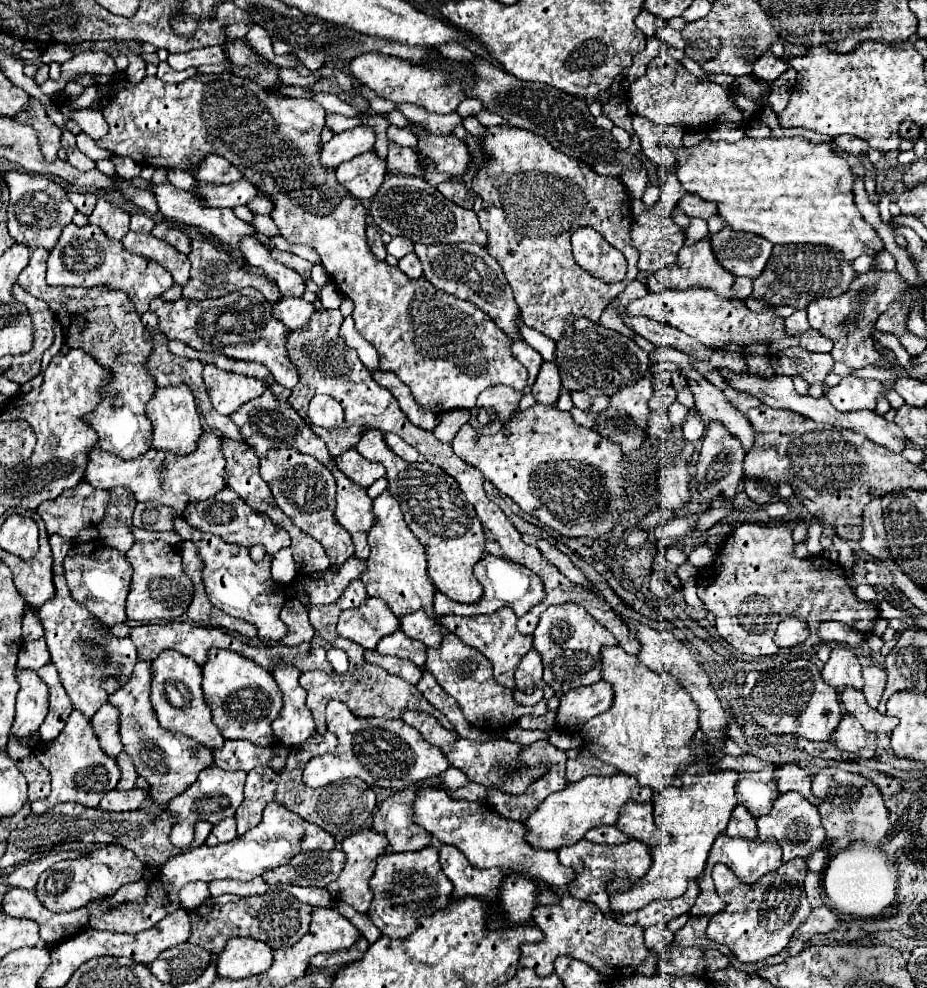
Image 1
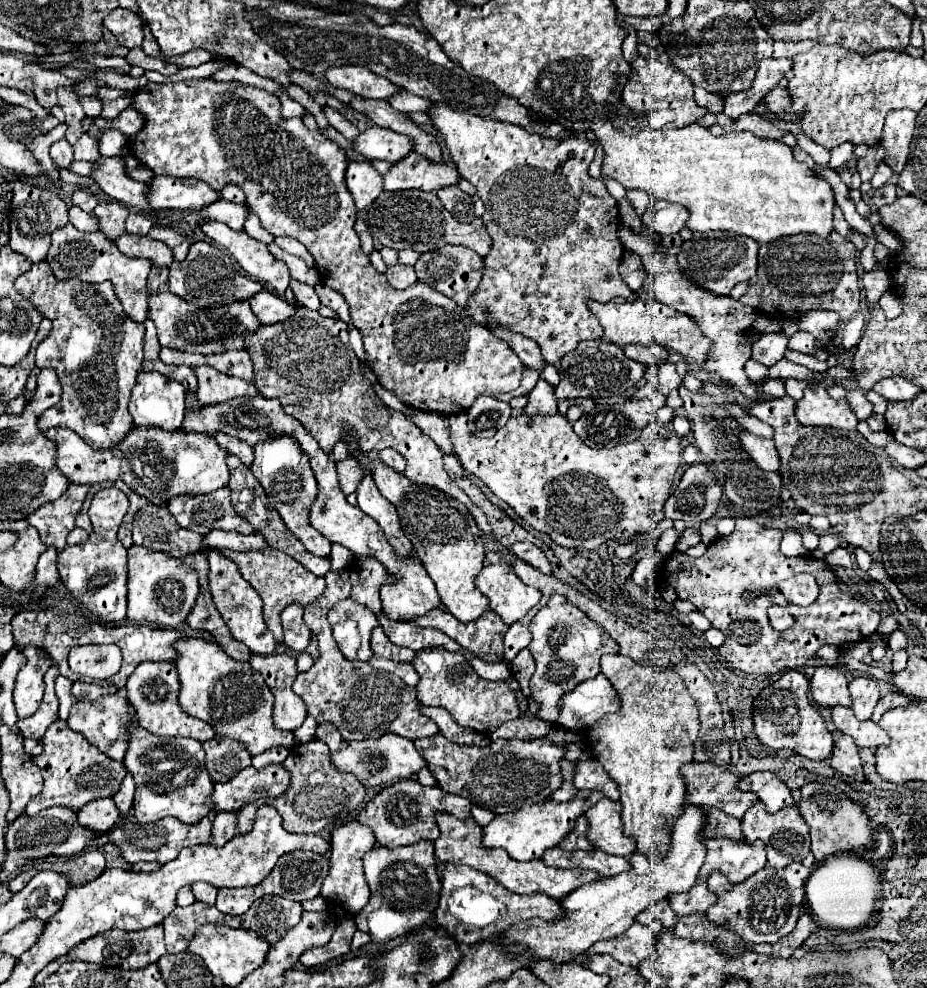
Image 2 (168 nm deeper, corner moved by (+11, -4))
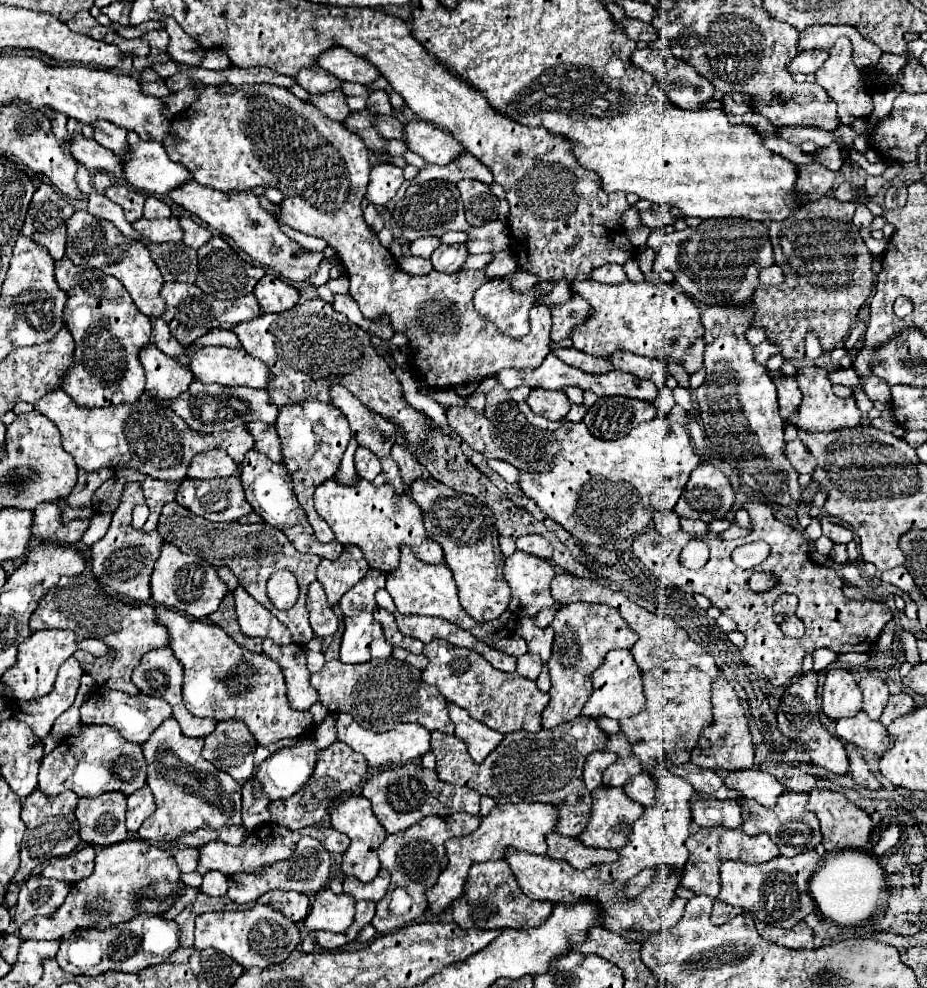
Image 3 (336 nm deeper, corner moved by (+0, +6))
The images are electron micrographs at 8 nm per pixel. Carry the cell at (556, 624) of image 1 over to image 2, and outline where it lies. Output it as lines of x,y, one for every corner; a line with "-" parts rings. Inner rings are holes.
554,595
536,613
536,617
530,623
530,633
532,643
528,645
528,649
536,661
536,671
530,679
532,699
540,703
538,717
554,723
560,711
560,695
572,691
578,683
596,677
600,673
600,657
604,653
618,653
618,645
600,625
590,621
562,595

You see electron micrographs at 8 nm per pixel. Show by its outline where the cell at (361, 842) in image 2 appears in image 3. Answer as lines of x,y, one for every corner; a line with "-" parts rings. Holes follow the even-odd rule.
363,795
347,797
343,803
337,805
337,809
331,811
331,827
349,835
349,839
351,839
351,847
343,853
343,863
341,863
343,875
353,875
363,883
375,879
381,869
377,849
379,849
379,843
385,841
387,833
381,827
381,823
375,819
375,815
371,811
371,803

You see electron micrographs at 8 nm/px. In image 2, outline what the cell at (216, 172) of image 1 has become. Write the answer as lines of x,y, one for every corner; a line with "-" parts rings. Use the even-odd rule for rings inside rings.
228,183
228,185
224,185
224,189
222,189
222,195
224,195
224,199
226,201
234,201
234,203
246,203
246,197
244,197
244,191
238,187
238,185
232,185
232,183

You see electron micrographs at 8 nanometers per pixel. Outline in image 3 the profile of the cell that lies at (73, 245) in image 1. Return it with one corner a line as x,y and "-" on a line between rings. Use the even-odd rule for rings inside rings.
83,209
75,211
67,219
67,231
69,231
69,237
67,237
65,255
75,265
89,265
89,267
101,269
107,275
117,277
127,287
127,291
131,293
131,297
141,313
149,315
151,319
157,319
163,315
163,299
161,299
159,291
165,281
141,241
125,237
111,221
97,219
95,215
91,215
89,211
83,211

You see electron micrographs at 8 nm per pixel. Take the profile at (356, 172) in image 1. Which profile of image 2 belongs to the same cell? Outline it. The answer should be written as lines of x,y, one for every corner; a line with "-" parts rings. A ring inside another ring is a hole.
348,161
346,187
354,197
356,209
368,207
382,193
382,175
368,161

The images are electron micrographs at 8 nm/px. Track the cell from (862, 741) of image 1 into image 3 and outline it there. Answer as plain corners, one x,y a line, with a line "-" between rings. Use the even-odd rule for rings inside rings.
845,745
847,755
849,755
849,773
857,785
863,789
881,789
881,783
875,779
875,775
869,771
869,765
865,759
859,755
859,751
851,745

